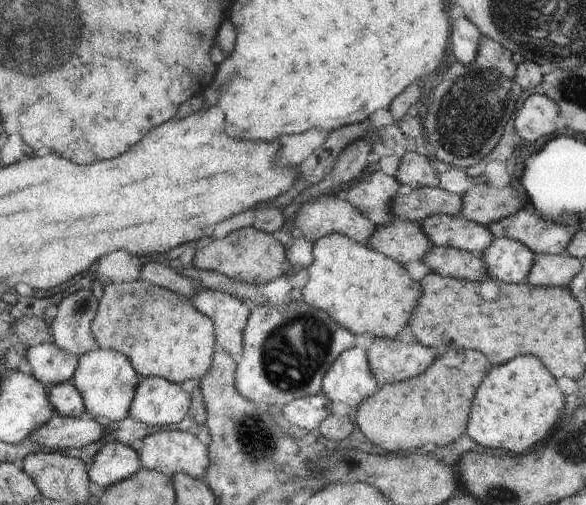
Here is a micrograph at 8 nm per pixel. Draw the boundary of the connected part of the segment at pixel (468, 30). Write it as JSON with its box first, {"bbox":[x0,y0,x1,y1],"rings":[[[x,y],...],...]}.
{"bbox":[448,17,480,65],"rings":[[[466,17],[452,19],[448,42],[456,61],[467,65],[474,58],[480,35],[478,29]]]}

